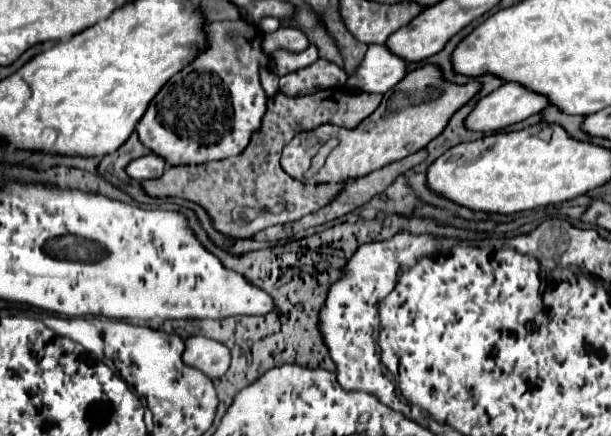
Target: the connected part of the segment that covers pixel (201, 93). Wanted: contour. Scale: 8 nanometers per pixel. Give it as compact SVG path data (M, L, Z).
M223 20L207 26L207 32L209 48L159 90L137 124L139 140L171 166L239 156L267 112L259 70L269 66L269 56L263 52L261 30L245 20Z

